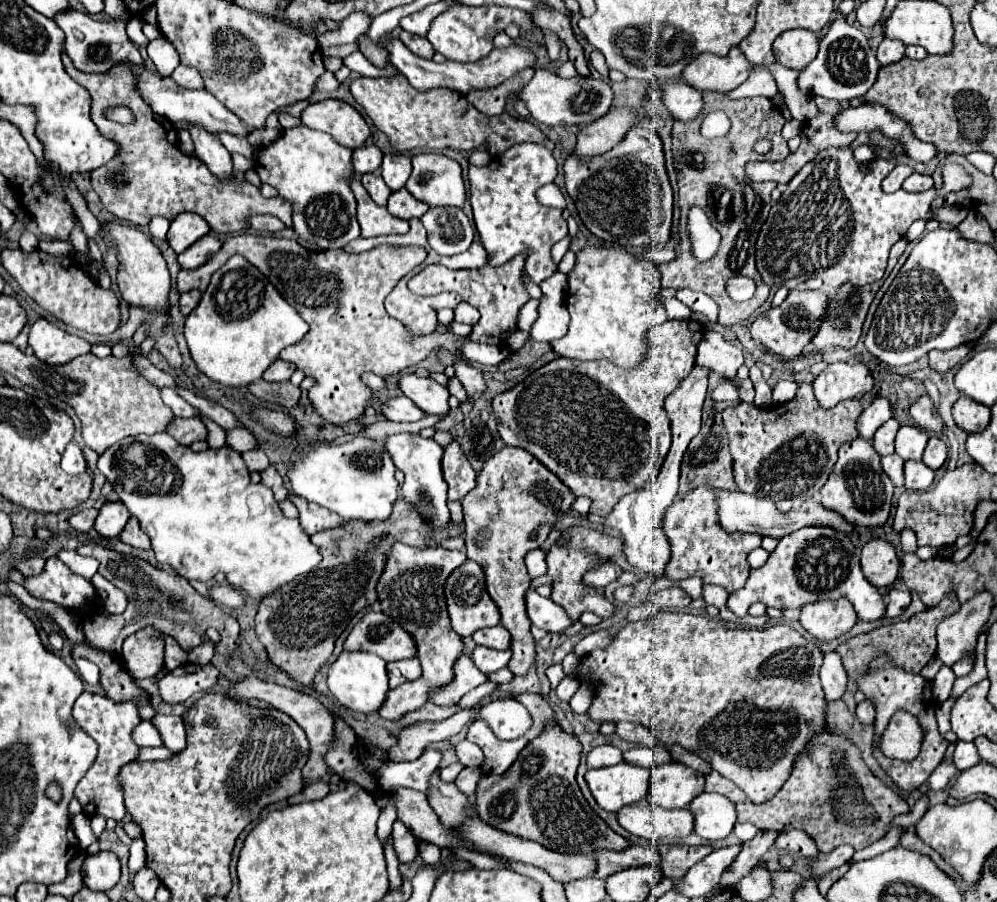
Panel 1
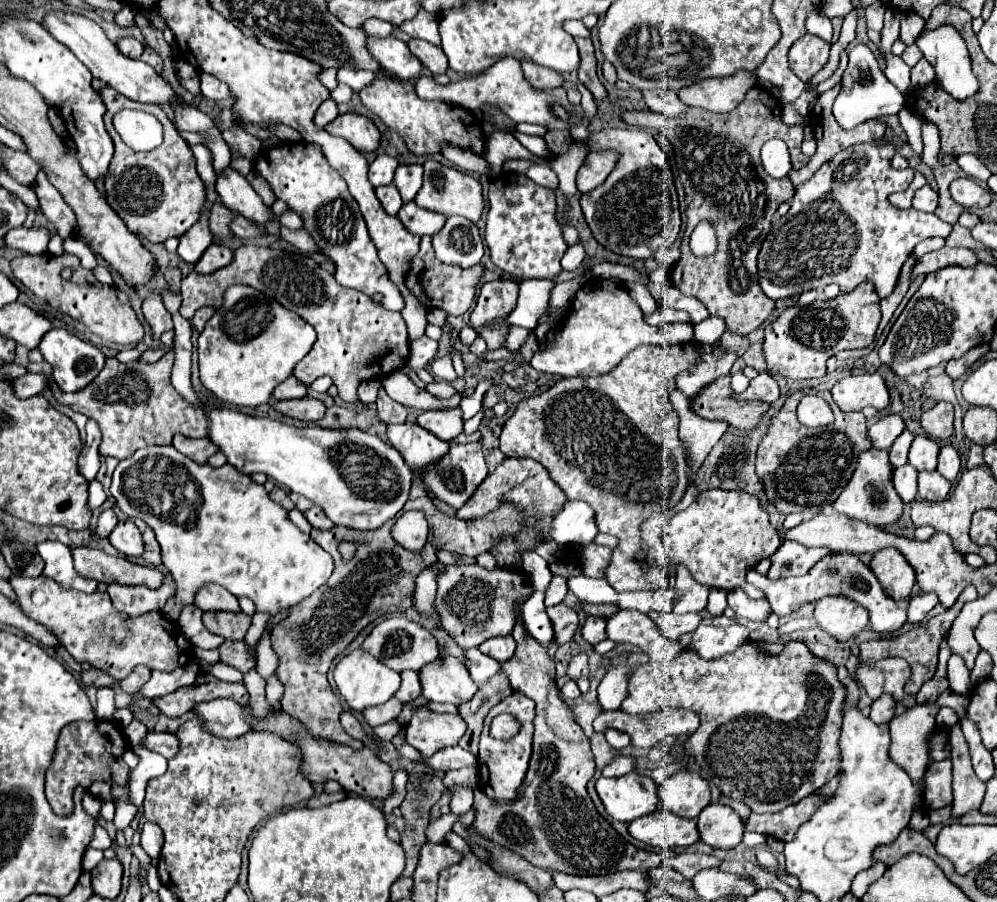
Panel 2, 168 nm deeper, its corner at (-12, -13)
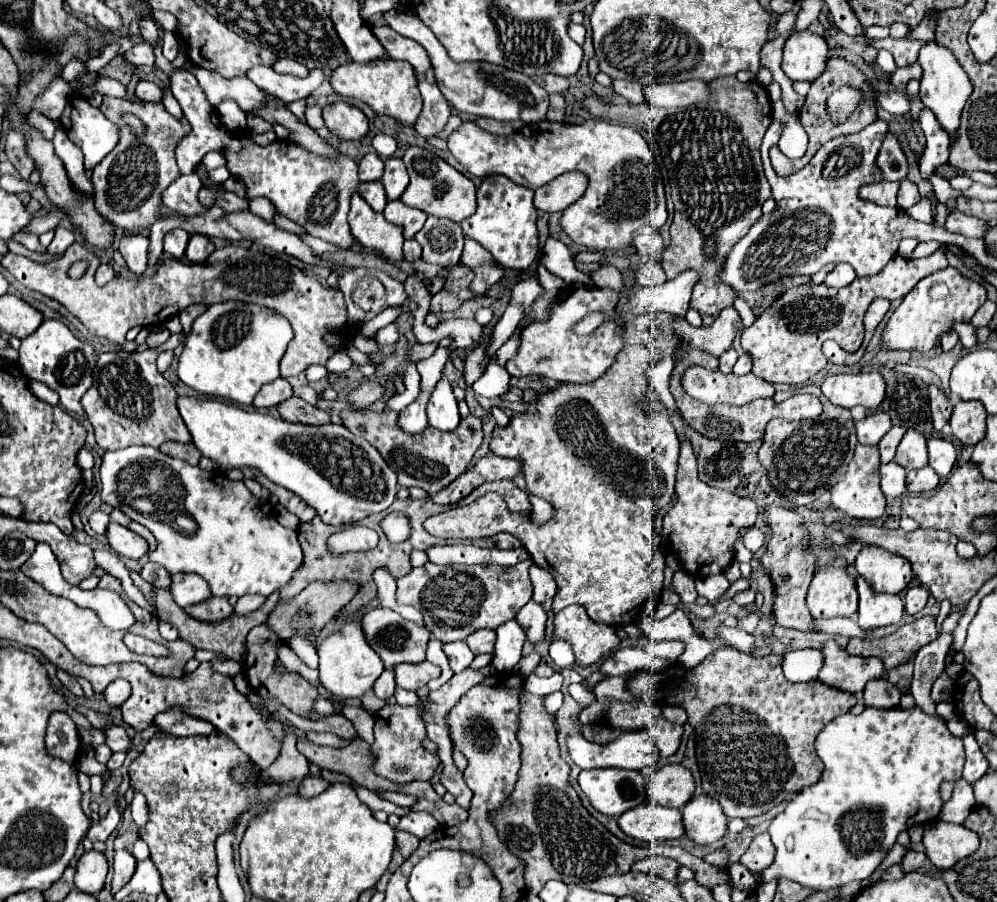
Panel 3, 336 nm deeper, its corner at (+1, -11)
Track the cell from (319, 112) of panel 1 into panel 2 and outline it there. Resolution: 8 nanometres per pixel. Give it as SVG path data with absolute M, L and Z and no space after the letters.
M358 113L338 115L326 127L326 131L330 135L344 137L358 151L376 151L380 145L380 131L374 125L374 121L370 117L364 117Z

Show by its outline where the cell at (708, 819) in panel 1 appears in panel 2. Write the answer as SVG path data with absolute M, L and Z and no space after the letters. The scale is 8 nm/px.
M710 803L698 815L700 839L714 849L734 849L744 835L738 813L724 803Z

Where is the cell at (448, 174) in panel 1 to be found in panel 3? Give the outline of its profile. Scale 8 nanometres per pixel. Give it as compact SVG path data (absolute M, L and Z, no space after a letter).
M409 147L407 153L403 155L403 161L405 161L409 177L411 177L409 187L401 195L401 201L405 205L417 207L417 209L425 211L427 215L447 217L457 223L475 213L475 185L463 173L455 171L451 165L447 165L443 159L439 159L435 153L421 149L421 147Z

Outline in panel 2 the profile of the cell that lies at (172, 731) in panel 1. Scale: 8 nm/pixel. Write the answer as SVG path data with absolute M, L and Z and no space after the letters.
M152 731L142 739L140 745L154 751L154 753L164 755L166 759L172 759L176 755L176 751L178 751L178 739L172 733L156 733L156 731Z

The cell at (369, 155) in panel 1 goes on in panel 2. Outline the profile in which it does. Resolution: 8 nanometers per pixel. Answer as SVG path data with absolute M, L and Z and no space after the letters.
M378 155L370 165L370 183L374 187L390 185L394 179L394 171L398 167L398 161L390 155Z

